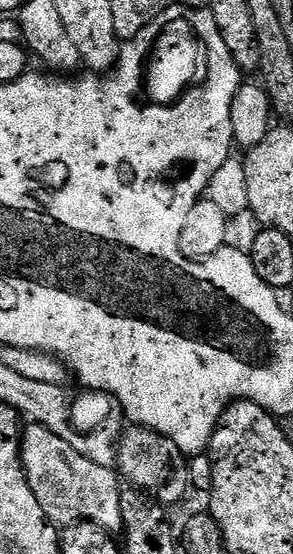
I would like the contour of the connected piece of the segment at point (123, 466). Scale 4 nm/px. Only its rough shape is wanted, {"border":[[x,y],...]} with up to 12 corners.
{"border":[[126,428],[116,472],[166,507],[190,496],[187,455],[169,437]]}

